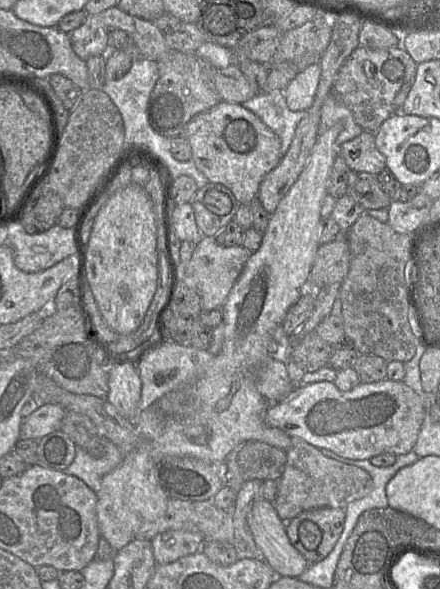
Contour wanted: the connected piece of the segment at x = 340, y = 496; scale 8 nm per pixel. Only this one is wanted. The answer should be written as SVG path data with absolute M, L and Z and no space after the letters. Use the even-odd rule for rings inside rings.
M300 437L291 438L292 445L286 451L285 470L277 481L277 496L273 502L281 520L290 521L305 511L317 508L345 509L350 502L371 493L373 480L367 471L325 456L319 448Z

